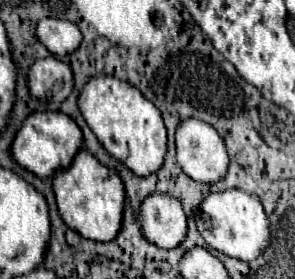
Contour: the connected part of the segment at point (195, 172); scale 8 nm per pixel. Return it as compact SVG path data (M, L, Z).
M188 118L180 122L176 130L176 160L186 176L206 184L218 182L228 170L228 152L224 148L222 138L210 124L204 124L202 120L196 120L196 118Z

